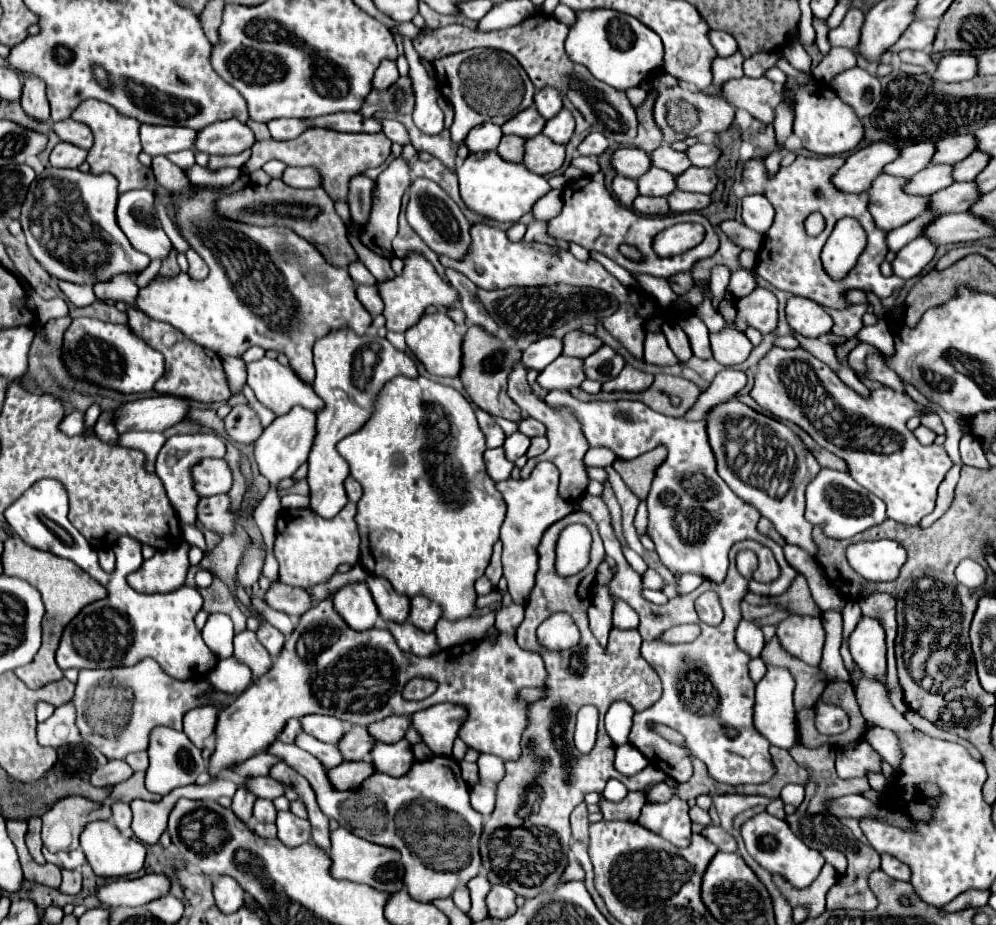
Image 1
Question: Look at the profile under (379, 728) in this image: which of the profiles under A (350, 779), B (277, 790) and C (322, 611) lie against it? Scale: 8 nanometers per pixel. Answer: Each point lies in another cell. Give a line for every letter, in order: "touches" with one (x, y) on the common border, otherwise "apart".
A: apart
B: apart
C: touches (390, 715)

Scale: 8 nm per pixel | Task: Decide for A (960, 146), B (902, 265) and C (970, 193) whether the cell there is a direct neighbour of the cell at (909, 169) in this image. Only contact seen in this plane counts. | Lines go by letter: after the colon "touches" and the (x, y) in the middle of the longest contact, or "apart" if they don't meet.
A: touches (934, 152)
B: apart
C: apart

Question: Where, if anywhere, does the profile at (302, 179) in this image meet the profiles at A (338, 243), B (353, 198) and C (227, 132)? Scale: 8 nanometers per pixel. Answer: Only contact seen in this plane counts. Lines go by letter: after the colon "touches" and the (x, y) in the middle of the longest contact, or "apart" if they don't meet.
A: touches (298, 187)
B: apart
C: apart

